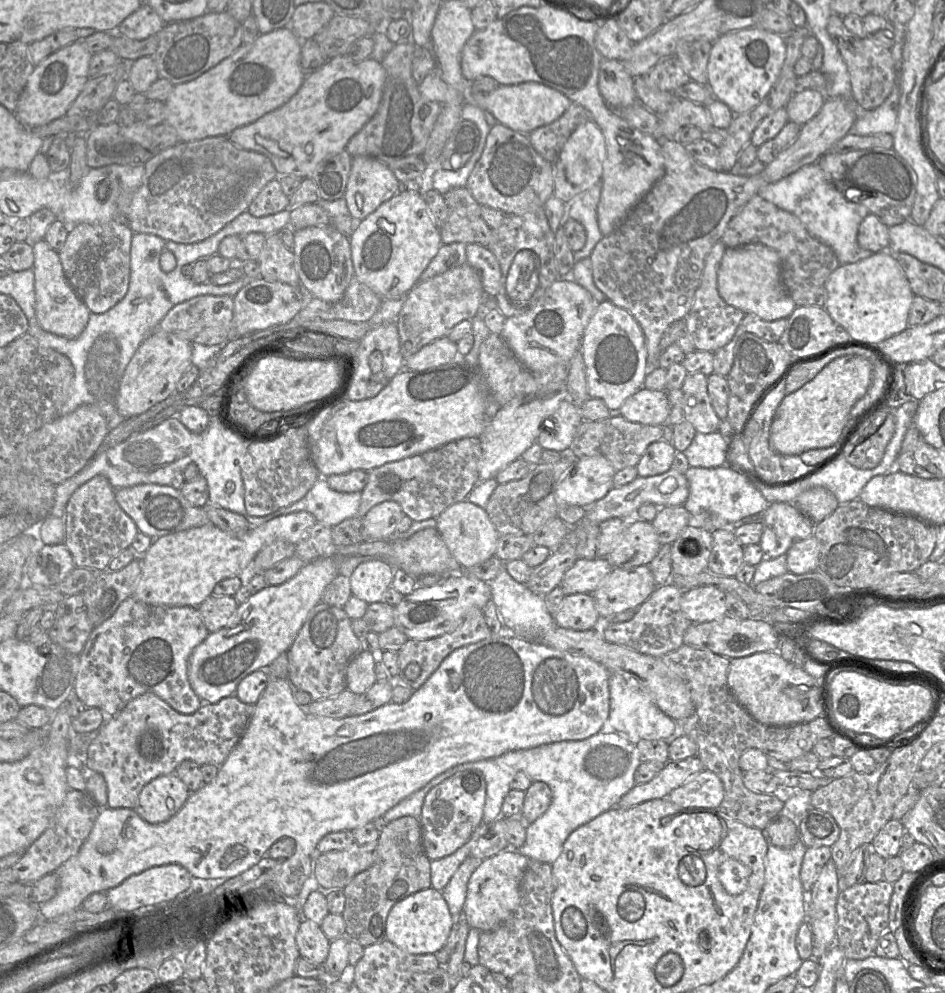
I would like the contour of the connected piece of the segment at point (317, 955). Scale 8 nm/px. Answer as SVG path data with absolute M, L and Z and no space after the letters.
M302 919L296 933L296 945L301 957L315 964L323 964L328 956L330 942L320 925Z

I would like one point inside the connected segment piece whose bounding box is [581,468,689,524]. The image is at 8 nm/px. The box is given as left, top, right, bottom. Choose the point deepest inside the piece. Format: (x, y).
(670, 489)

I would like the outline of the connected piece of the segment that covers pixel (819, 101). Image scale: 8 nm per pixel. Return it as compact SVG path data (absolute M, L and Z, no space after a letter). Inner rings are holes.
M814 89L795 92L785 107L789 121L800 126L806 124L819 113L825 99L823 92Z

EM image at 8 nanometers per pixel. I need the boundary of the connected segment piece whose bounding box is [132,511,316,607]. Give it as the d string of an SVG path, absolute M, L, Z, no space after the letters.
M298 511L255 527L250 526L249 532L240 538L233 537L208 522L153 539L148 550L137 556L140 558L141 575L132 596L152 605L199 607L213 594L218 582L251 570L251 562L264 547L275 541L296 544L315 523L316 519L311 513Z

